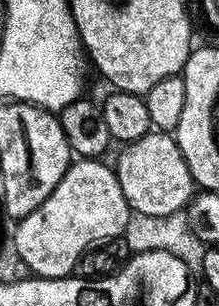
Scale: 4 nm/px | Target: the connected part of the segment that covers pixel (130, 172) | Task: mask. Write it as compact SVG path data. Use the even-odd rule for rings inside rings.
M149 132L121 150L124 151L114 161L114 169L129 211L154 217L170 216L181 213L192 201L194 183L190 168L171 133Z

